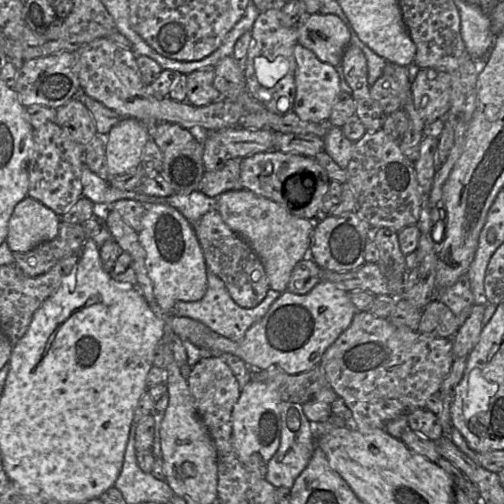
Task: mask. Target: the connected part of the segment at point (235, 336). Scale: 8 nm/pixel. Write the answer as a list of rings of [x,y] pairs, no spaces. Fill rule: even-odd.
[[[208,270],[207,283],[207,291],[201,300],[192,302],[178,301],[172,307],[170,314],[198,320],[217,334],[234,342],[242,340],[246,331],[267,313],[271,304],[281,295],[281,292],[269,289],[266,297],[259,305],[254,308],[242,308],[232,299],[224,282]]]

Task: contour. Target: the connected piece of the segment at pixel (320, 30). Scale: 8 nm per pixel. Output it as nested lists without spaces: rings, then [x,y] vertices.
[[[310,14],[297,25],[298,44],[311,50],[319,60],[334,67],[339,65],[345,49],[350,45],[350,33],[335,14]]]

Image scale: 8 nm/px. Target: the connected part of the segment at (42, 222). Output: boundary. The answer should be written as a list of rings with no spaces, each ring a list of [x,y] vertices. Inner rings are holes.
[[[26,196],[13,209],[5,241],[12,252],[25,253],[42,242],[54,239],[59,223],[60,216]]]

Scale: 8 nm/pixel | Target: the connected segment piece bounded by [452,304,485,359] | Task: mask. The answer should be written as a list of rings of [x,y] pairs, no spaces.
[[[474,304],[469,316],[452,338],[452,353],[455,358],[466,358],[478,342],[485,306]]]

